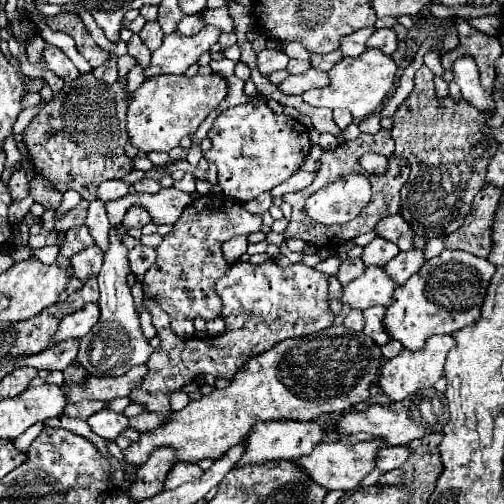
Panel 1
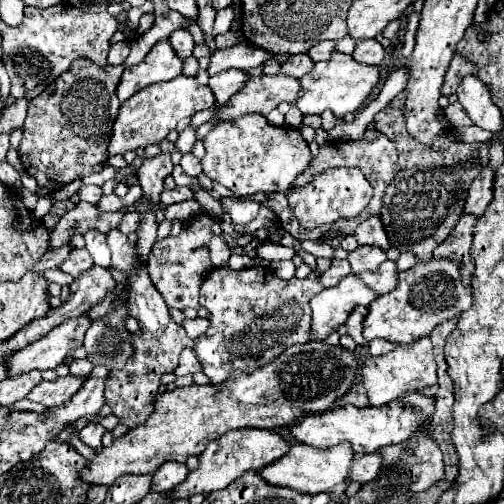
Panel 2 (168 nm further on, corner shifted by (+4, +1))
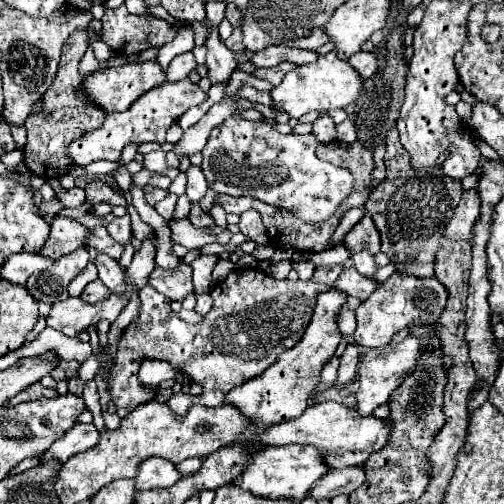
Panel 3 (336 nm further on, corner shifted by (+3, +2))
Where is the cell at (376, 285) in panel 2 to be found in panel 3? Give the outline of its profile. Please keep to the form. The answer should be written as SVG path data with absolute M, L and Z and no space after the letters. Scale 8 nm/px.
M345 268L335 284L337 290L341 290L349 296L357 296L359 300L367 300L371 296L371 292L377 290L377 286L379 286L379 282L375 278L365 278L355 268Z

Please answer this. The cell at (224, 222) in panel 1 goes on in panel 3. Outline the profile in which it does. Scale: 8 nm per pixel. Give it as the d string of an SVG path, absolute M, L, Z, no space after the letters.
M179 262L175 270L167 270L157 266L153 270L153 276L149 276L149 284L165 294L169 300L183 300L187 294L193 292L193 282L191 282L191 272L193 268L185 262Z

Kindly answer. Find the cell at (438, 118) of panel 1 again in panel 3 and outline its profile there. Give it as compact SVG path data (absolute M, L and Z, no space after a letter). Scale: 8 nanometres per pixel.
M395 126L387 132L387 178L371 192L365 210L371 214L379 234L381 250L391 258L399 272L413 274L419 278L433 276L435 252L441 248L445 226L453 218L457 202L461 200L461 180L449 178L441 172L441 160L437 166L415 170L405 148L401 148L399 132Z

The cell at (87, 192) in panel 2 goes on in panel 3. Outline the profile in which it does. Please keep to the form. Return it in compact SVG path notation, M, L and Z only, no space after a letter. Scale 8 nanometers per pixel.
M47 180L47 182L55 188L55 194L57 194L57 198L63 202L63 206L73 208L73 206L81 206L81 204L85 202L85 190L83 190L83 188L75 186L75 188L63 192L61 186L59 186L59 180Z

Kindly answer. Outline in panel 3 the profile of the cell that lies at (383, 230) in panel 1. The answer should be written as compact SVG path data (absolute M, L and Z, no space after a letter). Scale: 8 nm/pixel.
M365 214L361 218L361 222L345 236L345 246L351 250L351 252L359 252L359 250L371 250L373 254L377 254L381 250L381 244L379 244L379 232L373 224L373 218L369 214Z

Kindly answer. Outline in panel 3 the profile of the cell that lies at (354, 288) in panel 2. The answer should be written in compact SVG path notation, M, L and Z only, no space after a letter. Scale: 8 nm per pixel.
M329 288L327 292L321 292L317 296L317 306L315 306L313 318L311 318L301 342L297 346L289 348L289 352L281 354L279 360L275 364L271 364L271 368L265 370L261 376L233 388L227 394L227 402L233 402L233 406L237 406L243 414L247 414L259 428L273 426L273 424L301 416L301 412L305 412L305 408L307 408L307 400L311 398L311 394L319 382L323 364L335 354L337 344L341 342L341 332L337 328L337 314L339 314L341 306L345 304L345 300L347 300L347 294L337 288Z

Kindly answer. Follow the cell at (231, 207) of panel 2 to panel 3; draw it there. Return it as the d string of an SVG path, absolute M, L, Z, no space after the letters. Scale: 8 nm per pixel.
M247 210L247 212L243 212L243 214L241 214L239 228L241 228L241 232L243 232L249 240L253 240L253 242L257 242L257 244L269 242L269 236L267 236L265 226L263 226L263 220L261 220L261 214L259 214L257 210Z

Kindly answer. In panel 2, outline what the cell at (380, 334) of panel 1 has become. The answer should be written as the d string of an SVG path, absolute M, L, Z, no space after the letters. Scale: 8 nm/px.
M358 305L352 313L350 313L350 317L348 317L348 321L346 321L346 327L348 327L348 333L350 333L350 337L354 339L354 343L358 345L358 347L362 347L366 341L364 341L364 337L362 337L362 321L364 321L364 317L368 315L368 307L364 307L364 305Z

